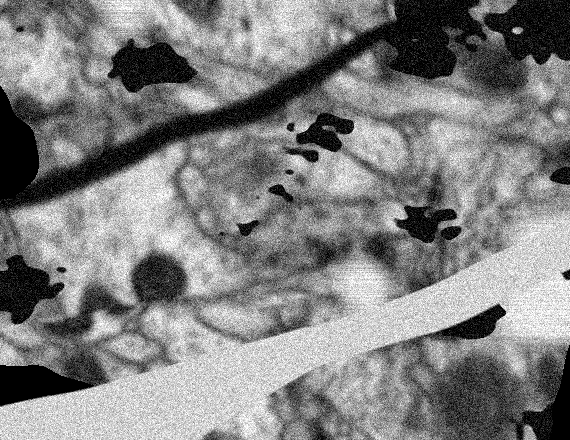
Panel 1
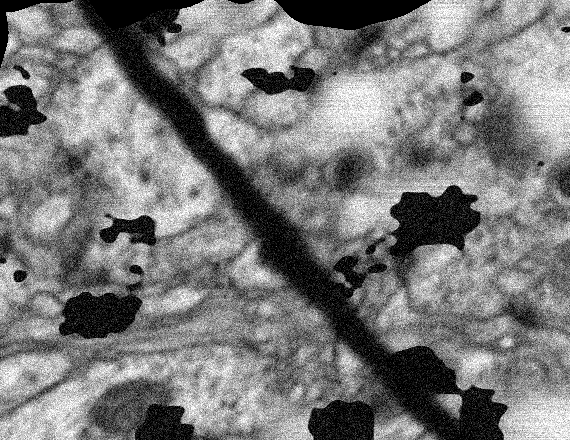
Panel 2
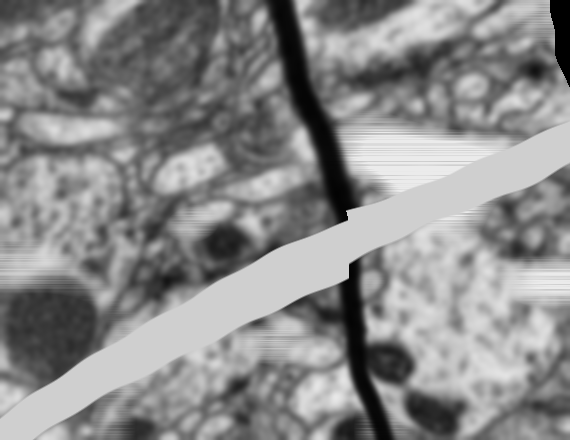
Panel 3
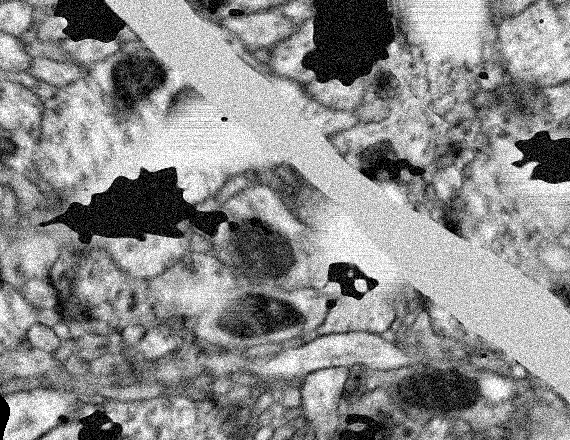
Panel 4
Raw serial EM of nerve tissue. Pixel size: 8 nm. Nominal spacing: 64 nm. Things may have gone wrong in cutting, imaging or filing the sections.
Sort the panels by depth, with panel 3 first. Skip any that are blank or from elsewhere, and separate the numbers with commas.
3, 1, 2, 4

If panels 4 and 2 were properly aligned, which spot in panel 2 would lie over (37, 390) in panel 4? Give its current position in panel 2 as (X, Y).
(37, 351)

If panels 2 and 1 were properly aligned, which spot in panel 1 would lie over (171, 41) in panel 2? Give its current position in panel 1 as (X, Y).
(109, 350)

